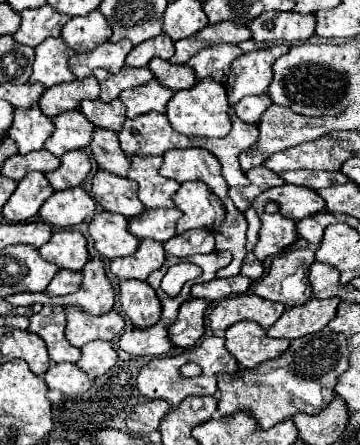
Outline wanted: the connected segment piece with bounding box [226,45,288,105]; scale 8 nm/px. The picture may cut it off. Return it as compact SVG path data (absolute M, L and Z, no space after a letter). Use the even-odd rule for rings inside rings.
M274 45L260 51L244 53L232 61L230 77L226 81L230 105L236 105L242 97L266 93L272 81L272 63L288 51L286 45Z

